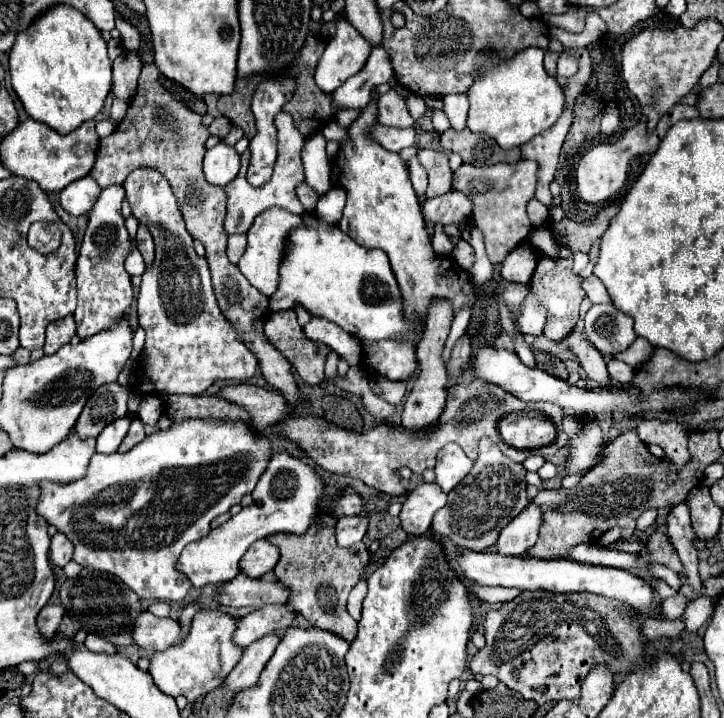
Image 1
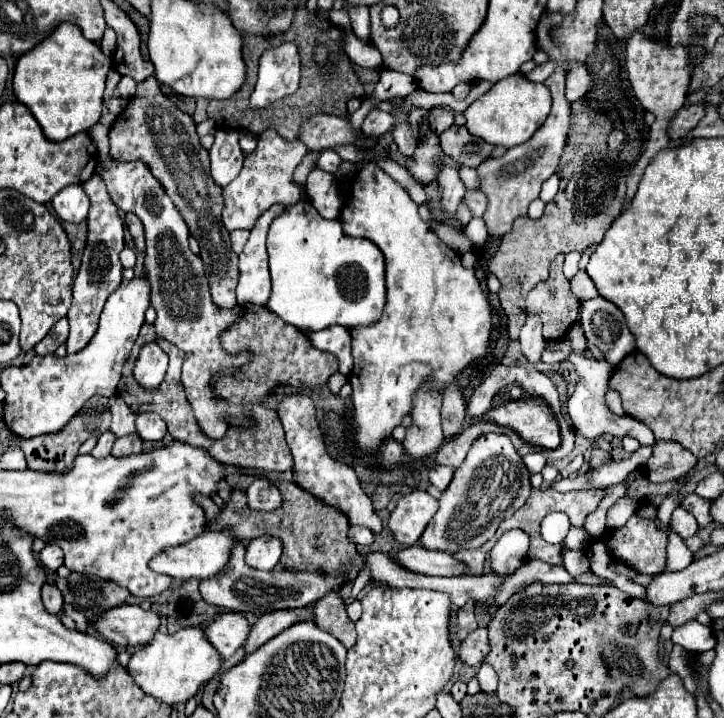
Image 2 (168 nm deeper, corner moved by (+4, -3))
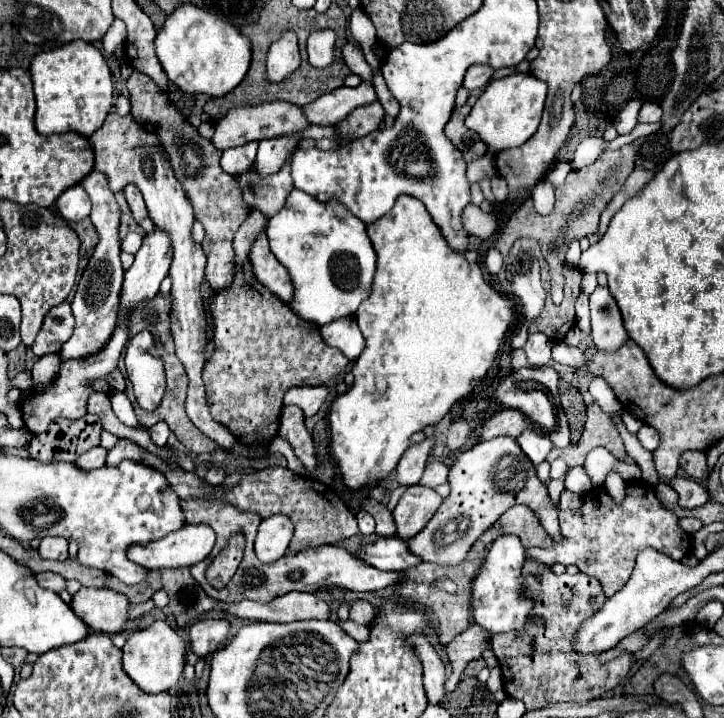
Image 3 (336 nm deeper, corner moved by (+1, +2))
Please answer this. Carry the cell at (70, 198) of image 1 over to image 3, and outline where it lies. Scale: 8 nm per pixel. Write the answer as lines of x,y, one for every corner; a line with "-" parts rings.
81,184
67,188
59,198
57,198
57,210
61,218
67,222
79,222
91,214
91,200
87,198
87,192
83,190

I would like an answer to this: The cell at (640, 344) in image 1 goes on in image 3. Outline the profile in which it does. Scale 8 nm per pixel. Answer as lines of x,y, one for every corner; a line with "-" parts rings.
581,292
577,302
577,328
585,334
591,334
591,318
589,318
589,300
587,294

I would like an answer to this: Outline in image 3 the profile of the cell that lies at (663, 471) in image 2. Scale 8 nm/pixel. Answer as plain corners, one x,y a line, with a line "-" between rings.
687,450
679,458
679,466
691,476
691,478
707,478
707,458
705,452
693,452

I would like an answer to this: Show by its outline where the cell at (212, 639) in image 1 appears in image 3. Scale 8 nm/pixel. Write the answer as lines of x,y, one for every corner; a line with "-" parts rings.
157,620
149,628
137,630
127,638
123,646
123,668
143,692
167,692
179,682
187,666
185,648
189,648
189,642
185,642
167,622

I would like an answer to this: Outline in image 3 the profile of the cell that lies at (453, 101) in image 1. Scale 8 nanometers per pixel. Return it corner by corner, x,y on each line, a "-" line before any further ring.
471,66
469,70
467,70
467,74
465,74
465,80
463,80
463,88
467,88
469,92
473,92
473,90
479,90
479,88
483,88
485,84
487,84
487,80
491,78
491,74
493,74
493,70
491,70
491,66

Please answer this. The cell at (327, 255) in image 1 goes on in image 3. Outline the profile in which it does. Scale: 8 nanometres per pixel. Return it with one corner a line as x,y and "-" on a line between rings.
293,188
287,196
287,202
279,214
275,214
269,220
267,238
271,252
275,258
287,268
291,282
293,282
293,300
289,302
289,308
303,320
313,322
317,326
329,324
343,316
353,316
355,310
363,300
369,298
373,288
373,278
377,270
377,254
375,248
365,232
365,224
355,218
349,210
343,210
341,204
335,200
319,202
313,196

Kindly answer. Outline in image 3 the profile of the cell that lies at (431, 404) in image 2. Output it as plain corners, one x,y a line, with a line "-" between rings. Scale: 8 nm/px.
427,436
423,442
411,444
405,450
405,454
401,456
401,460
397,464
397,482
401,486
419,484
419,480
423,476
425,462
427,462
427,456
429,456
433,444
435,444
435,436

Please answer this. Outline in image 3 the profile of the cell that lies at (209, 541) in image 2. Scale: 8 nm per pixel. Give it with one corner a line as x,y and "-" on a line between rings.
187,524
147,546
131,546
127,556
147,570
191,568
205,560
215,546
215,532
209,526

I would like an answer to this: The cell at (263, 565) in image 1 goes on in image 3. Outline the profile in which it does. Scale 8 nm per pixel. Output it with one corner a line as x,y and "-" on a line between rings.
271,516
265,518
257,530
255,538
255,554
263,564
275,562
287,554
289,542
293,536
293,524
287,516

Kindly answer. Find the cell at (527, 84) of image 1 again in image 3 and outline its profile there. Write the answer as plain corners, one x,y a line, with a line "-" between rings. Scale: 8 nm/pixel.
513,74
507,78
495,80
485,88
485,92
477,98
475,106
471,108
471,114
467,116
465,124
469,130
477,132
481,136
481,140
493,152
517,148
535,134
535,130
541,122
545,98
547,98
545,82
541,82
539,78
535,78
531,74

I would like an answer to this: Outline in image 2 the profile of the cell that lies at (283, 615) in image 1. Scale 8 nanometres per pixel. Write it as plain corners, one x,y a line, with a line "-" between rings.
222,613
204,629
204,633
212,647
216,647
216,651
226,659
244,645
250,625
242,613

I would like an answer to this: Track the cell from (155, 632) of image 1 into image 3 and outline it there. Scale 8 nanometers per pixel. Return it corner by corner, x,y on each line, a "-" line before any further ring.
81,588
71,600
71,610
91,630
103,634
119,634
129,622
129,600
111,588

